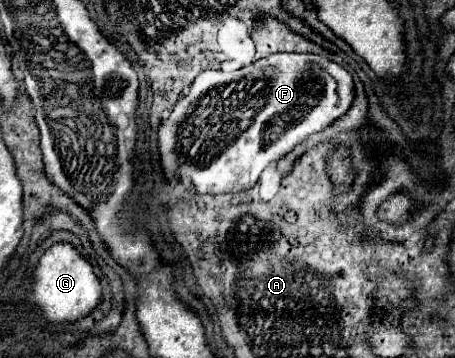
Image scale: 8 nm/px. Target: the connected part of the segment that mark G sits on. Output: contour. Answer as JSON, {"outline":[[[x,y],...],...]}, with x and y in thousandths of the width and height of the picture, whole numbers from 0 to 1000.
{"outline":[[[125,679],[112,696],[103,696],[86,723],[86,740],[77,746],[77,768],[81,785],[73,796],[73,818],[55,841],[86,858],[103,897],[121,902],[169,897],[196,880],[218,852],[222,835],[218,779],[209,774],[200,735],[152,679]]]}

